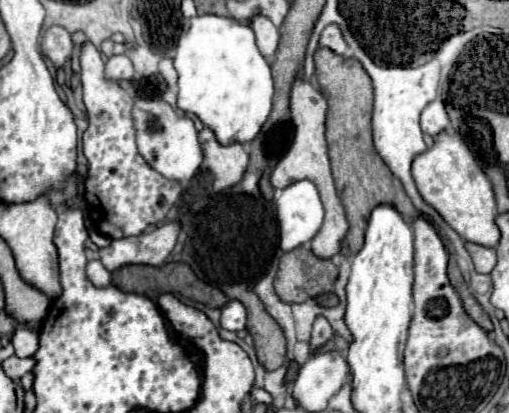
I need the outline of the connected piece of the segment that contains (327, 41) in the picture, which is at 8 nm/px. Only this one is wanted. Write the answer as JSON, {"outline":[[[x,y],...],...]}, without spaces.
{"outline":[[[338,24],[326,26],[326,30],[322,32],[322,38],[320,38],[320,46],[326,46],[336,54],[346,54],[348,52],[348,44],[346,44]]]}

